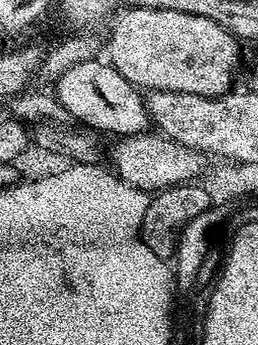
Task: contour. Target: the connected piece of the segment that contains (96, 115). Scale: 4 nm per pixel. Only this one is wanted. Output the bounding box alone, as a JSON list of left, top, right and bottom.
[54,58,150,138]

